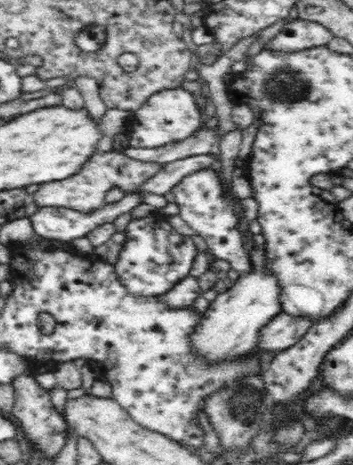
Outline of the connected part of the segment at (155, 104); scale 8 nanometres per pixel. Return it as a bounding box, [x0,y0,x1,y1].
[126,88,204,147]

